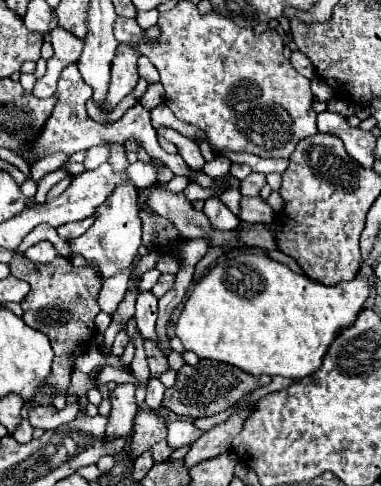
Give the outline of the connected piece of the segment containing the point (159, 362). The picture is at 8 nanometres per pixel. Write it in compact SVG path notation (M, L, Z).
M145 341L145 355L147 355L149 369L151 369L151 377L159 377L161 373L165 373L169 369L167 357L155 345L151 345L149 341Z

